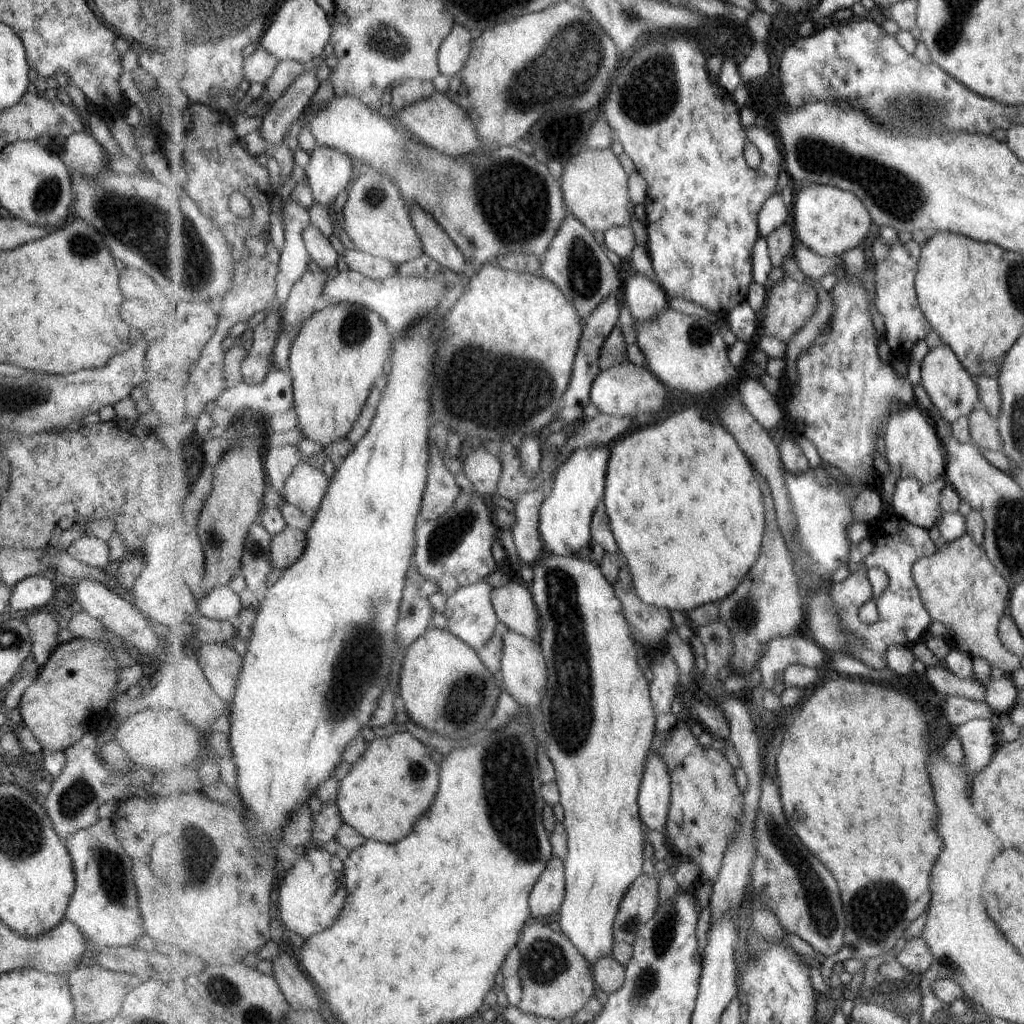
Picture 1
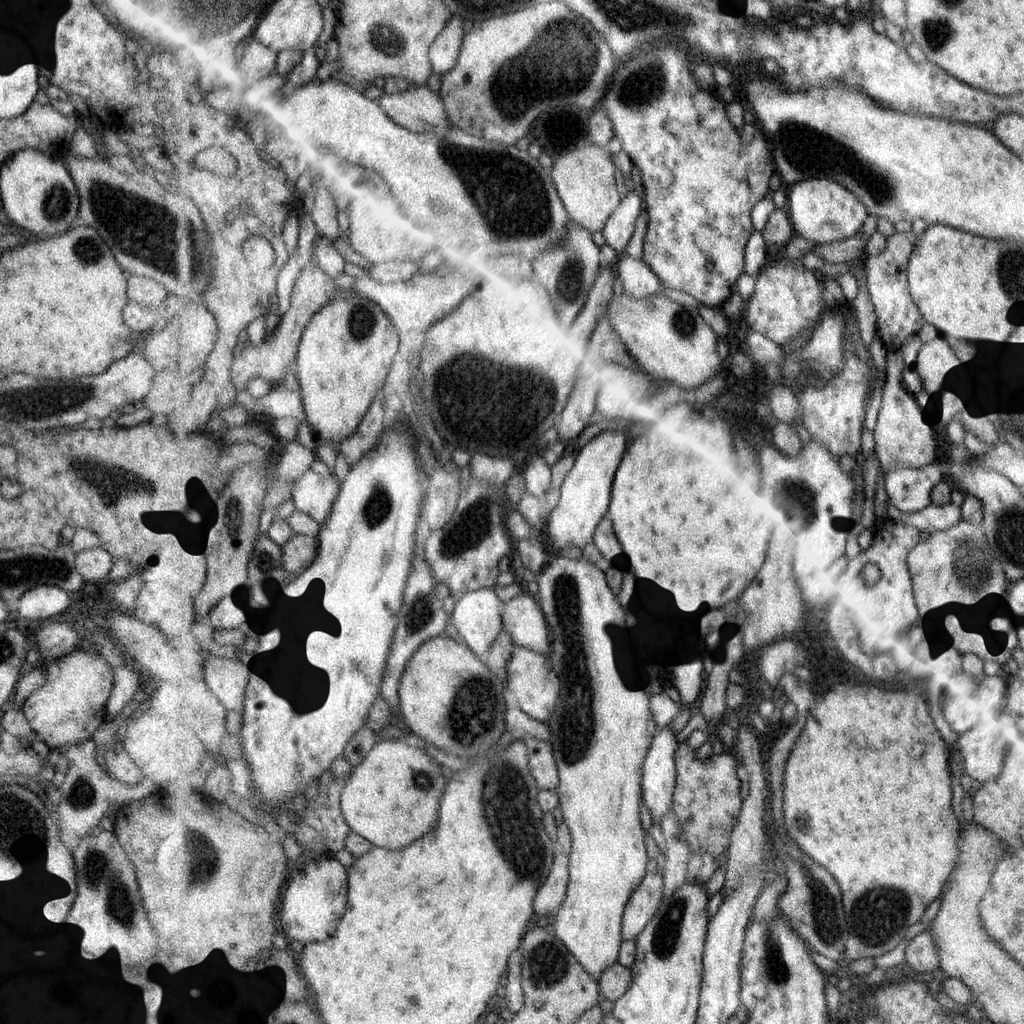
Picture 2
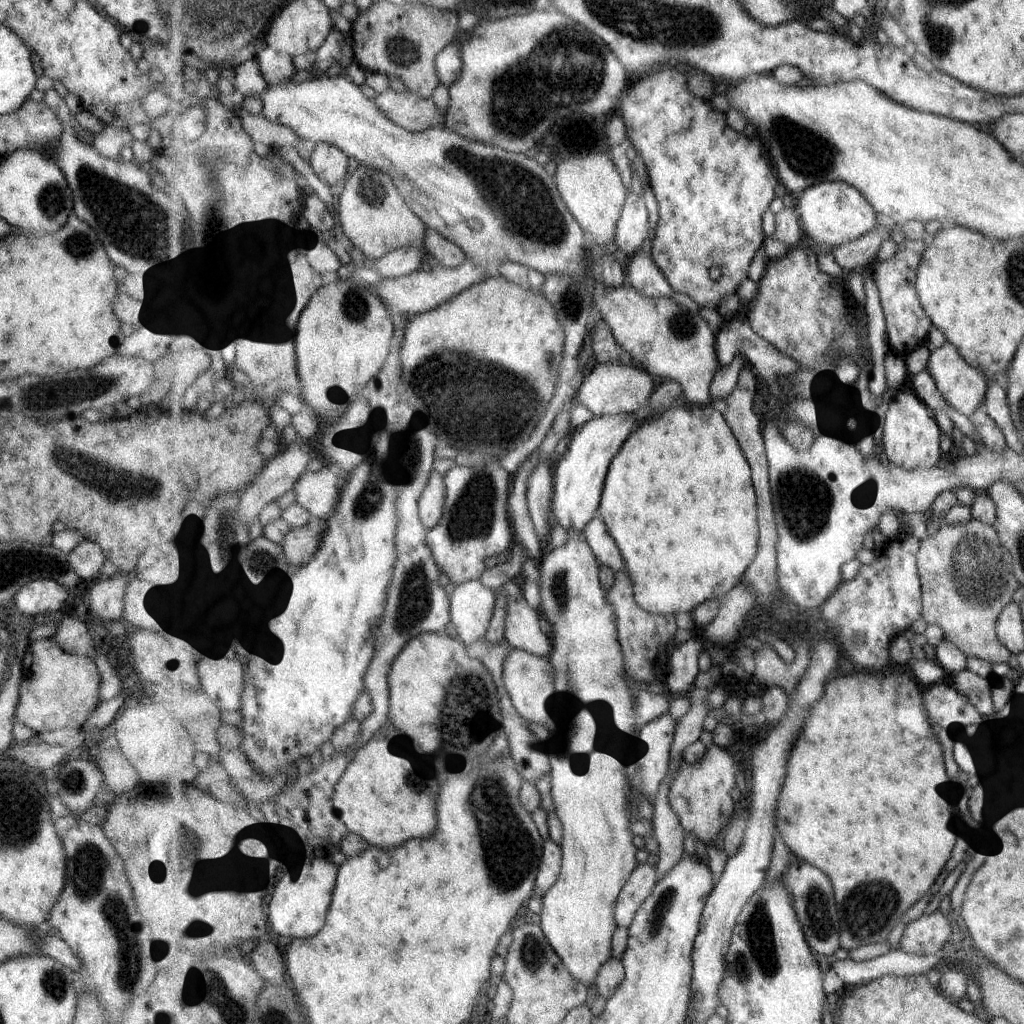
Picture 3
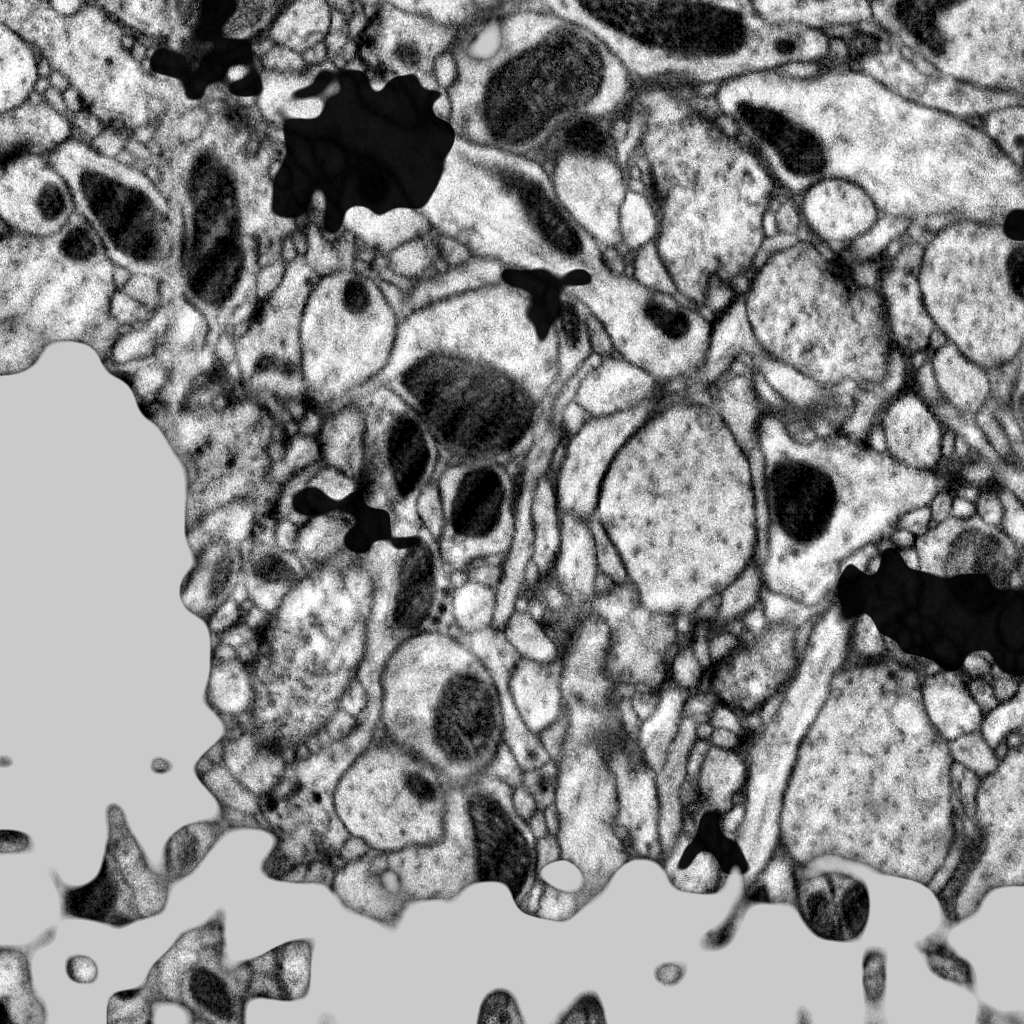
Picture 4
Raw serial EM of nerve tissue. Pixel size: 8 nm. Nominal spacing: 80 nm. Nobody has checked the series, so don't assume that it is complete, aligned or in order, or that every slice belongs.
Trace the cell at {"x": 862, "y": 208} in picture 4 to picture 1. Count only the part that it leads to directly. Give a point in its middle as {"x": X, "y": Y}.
{"x": 831, "y": 221}

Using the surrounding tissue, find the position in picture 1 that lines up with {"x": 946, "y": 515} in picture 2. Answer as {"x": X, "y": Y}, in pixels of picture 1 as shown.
{"x": 953, "y": 521}

